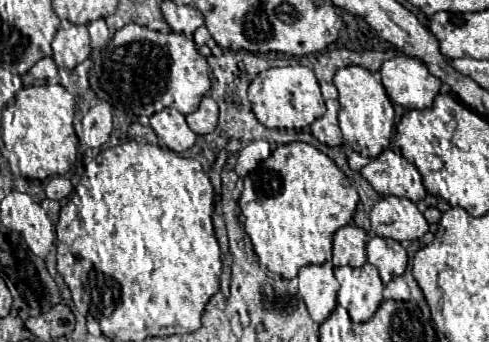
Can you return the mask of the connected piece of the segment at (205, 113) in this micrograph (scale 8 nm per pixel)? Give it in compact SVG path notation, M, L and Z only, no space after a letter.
M203 97L197 111L187 115L189 127L197 135L207 135L217 127L217 103L211 97Z

